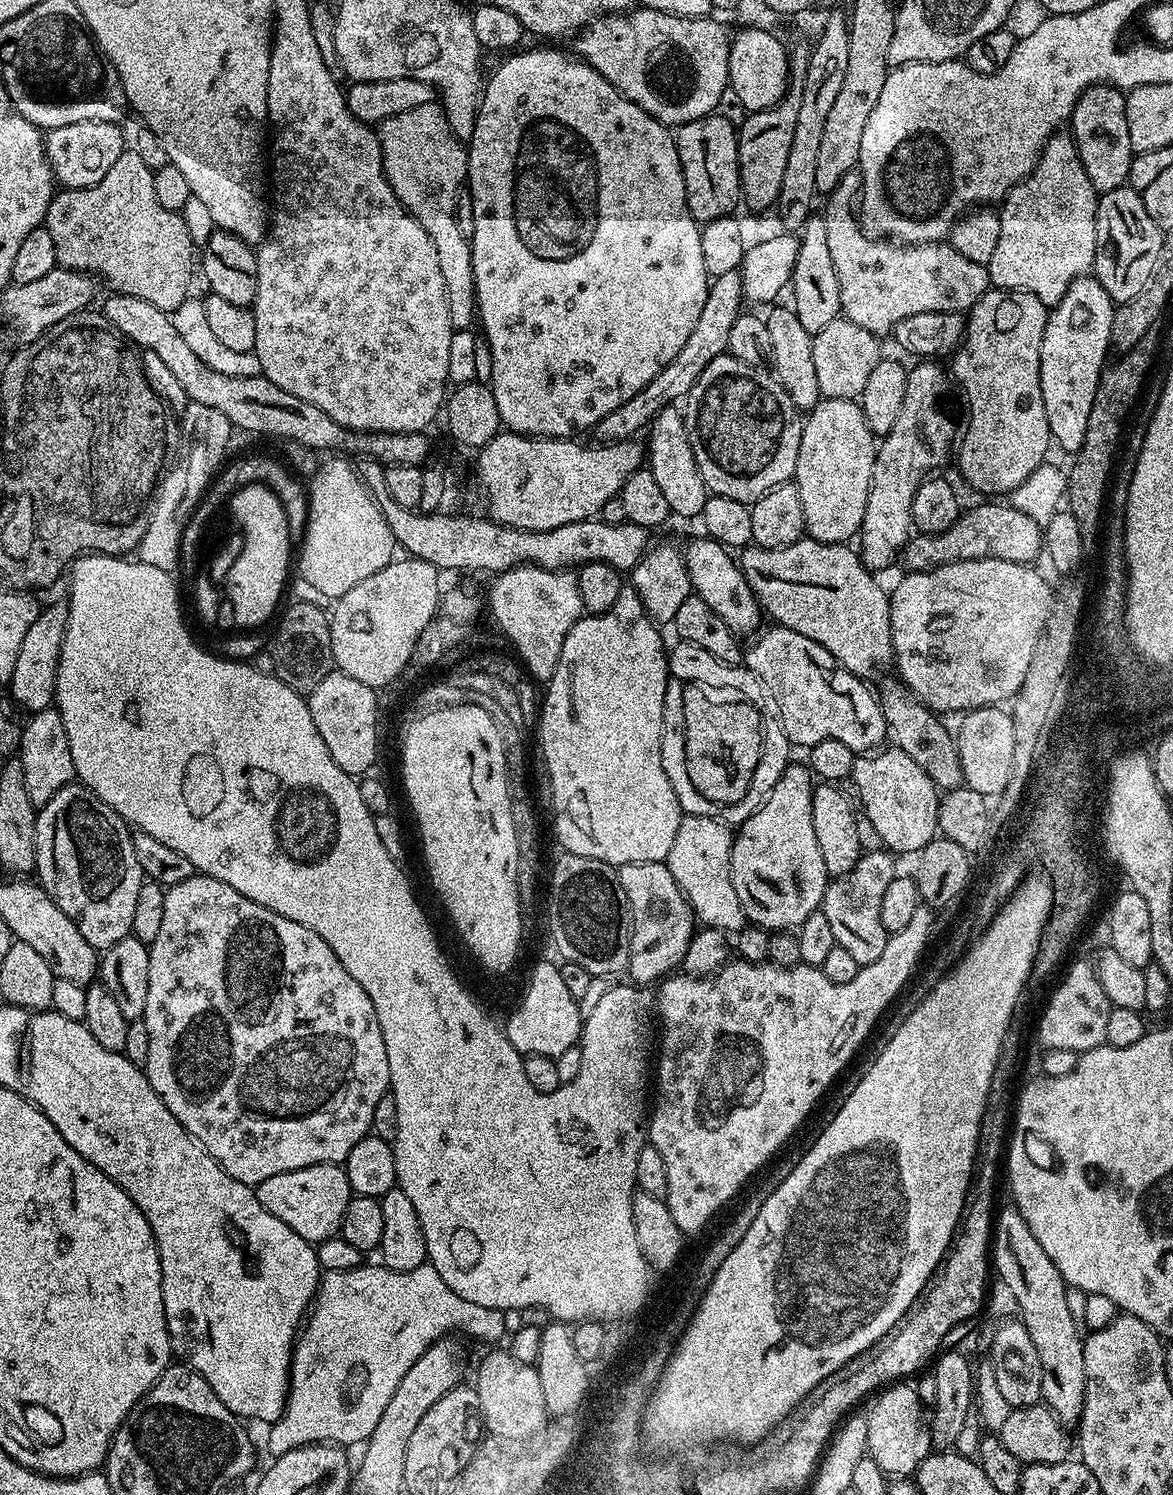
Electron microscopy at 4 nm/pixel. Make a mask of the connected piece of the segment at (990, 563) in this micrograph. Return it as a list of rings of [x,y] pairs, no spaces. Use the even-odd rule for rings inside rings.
[[[998,558],[959,560],[925,572],[909,571],[897,582],[896,589],[891,589],[888,605],[894,668],[924,707],[937,714],[963,714],[973,708],[1000,706],[1015,697],[1026,670],[1030,670],[1034,646],[1038,646],[1046,618],[1050,618],[1054,599],[1053,585],[1048,585],[1034,569]]]

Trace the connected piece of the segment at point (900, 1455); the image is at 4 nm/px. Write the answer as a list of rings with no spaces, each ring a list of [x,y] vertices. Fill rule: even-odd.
[[[893,1382],[887,1385],[871,1404],[872,1409],[867,1409],[866,1412],[867,1455],[871,1456],[874,1462],[878,1462],[886,1477],[911,1477],[917,1466],[933,1451],[932,1430],[926,1415],[926,1404],[920,1400],[915,1387],[911,1383],[908,1385],[908,1382]]]

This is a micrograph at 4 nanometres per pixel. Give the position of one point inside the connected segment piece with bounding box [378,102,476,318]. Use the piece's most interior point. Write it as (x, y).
(427, 167)

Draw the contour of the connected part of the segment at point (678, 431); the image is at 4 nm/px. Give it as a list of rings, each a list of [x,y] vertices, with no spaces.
[[[676,406],[661,409],[652,419],[646,432],[647,436],[646,466],[654,474],[658,487],[662,489],[662,494],[666,497],[669,513],[673,517],[699,517],[702,506],[706,506],[710,493],[702,478],[702,470],[698,470],[694,450],[688,441],[688,428],[684,424],[683,411]]]

